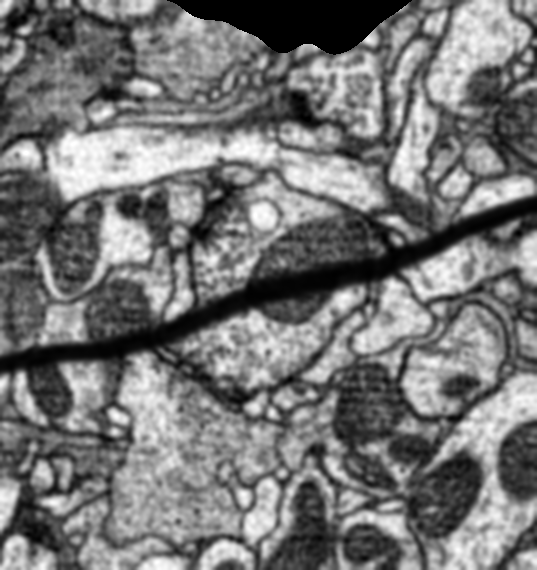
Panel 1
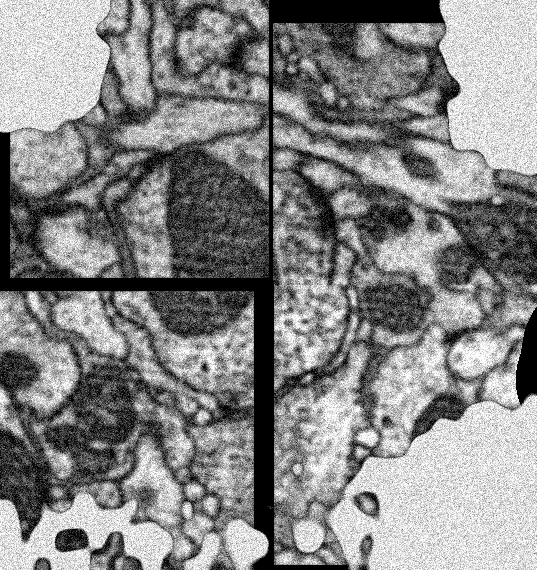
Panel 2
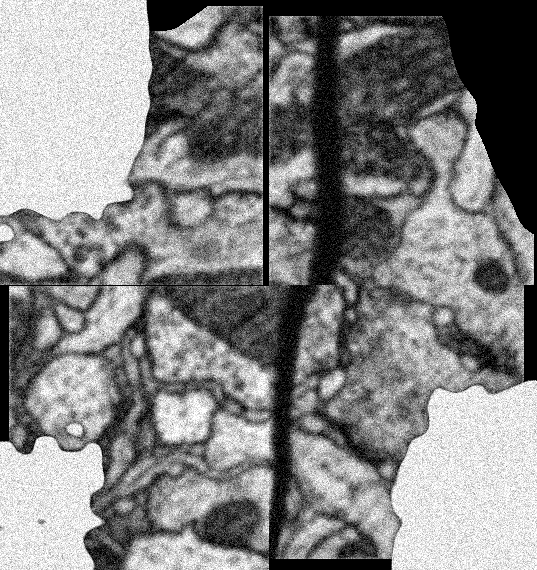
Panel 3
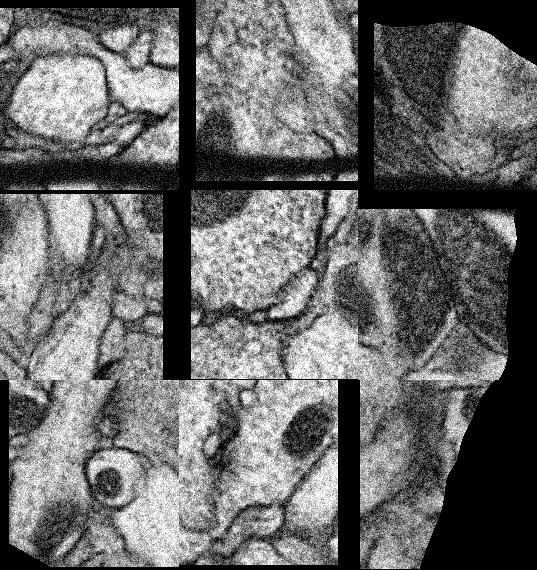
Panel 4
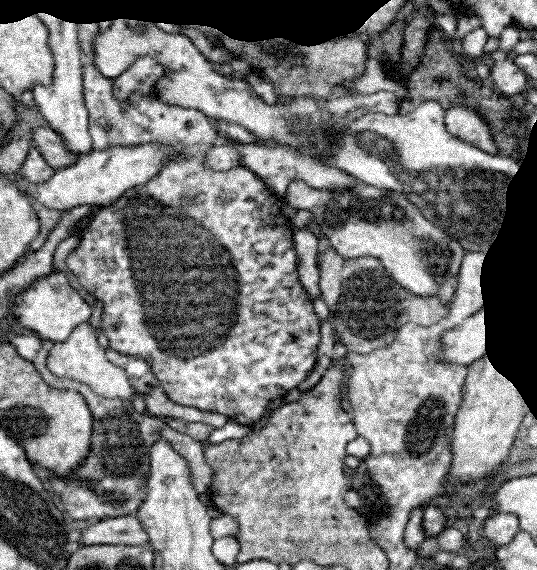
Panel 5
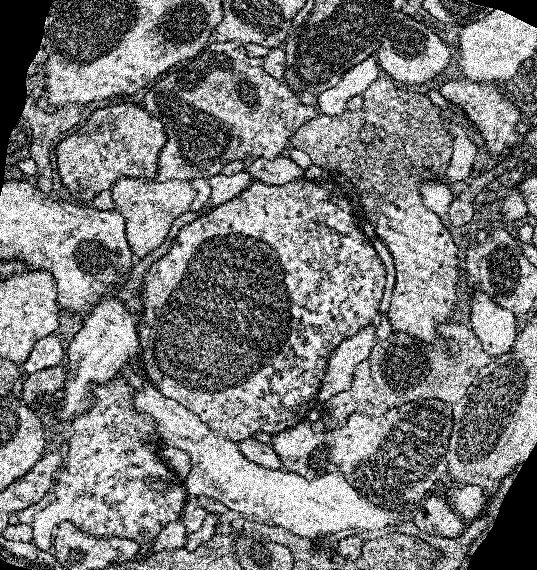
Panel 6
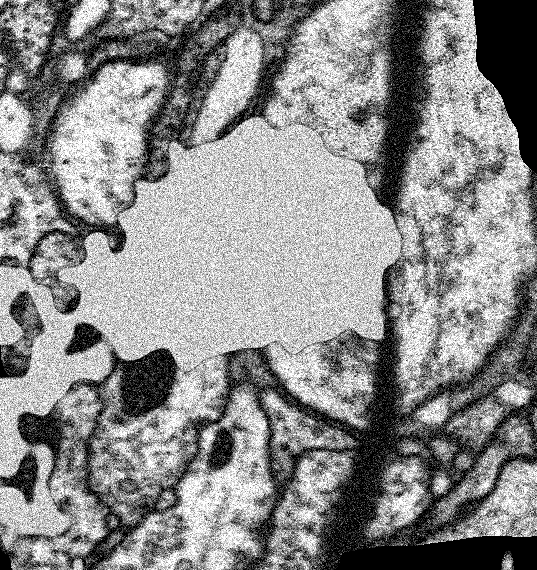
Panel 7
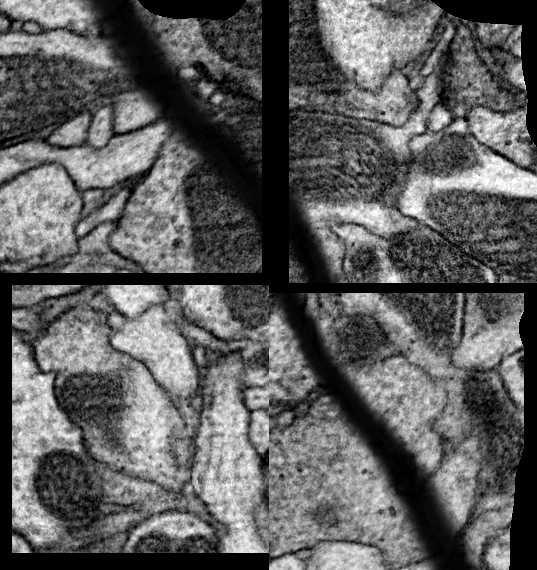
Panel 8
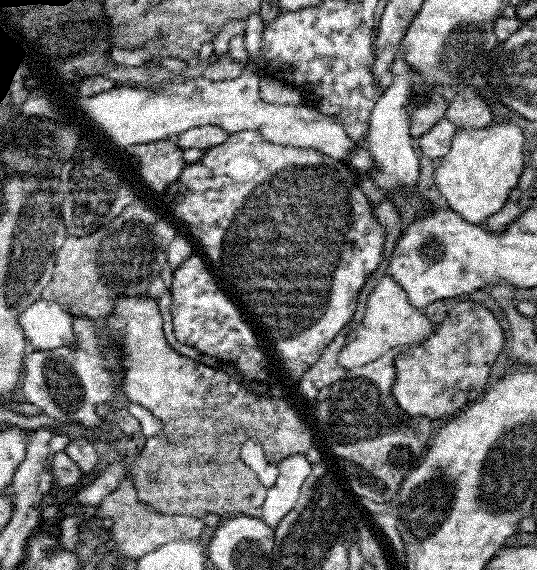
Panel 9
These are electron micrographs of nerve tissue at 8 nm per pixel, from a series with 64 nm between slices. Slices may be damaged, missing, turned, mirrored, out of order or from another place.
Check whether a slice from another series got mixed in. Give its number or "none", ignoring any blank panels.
7

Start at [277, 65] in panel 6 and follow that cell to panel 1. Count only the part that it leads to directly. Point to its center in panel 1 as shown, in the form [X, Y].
[347, 500]

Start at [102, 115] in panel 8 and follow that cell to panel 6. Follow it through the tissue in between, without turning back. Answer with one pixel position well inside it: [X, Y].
[48, 351]

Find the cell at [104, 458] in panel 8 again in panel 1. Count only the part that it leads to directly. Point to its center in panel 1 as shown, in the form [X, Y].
[443, 380]

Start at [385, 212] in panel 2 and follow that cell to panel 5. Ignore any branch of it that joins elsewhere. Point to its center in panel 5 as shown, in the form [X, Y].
[367, 220]

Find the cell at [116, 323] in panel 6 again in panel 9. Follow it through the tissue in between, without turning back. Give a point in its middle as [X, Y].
[397, 163]

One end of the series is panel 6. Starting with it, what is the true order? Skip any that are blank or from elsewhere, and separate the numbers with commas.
6, 9, 1, 2, 5, 3, 4, 8

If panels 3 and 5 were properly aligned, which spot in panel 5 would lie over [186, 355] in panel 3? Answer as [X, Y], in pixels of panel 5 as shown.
[99, 264]

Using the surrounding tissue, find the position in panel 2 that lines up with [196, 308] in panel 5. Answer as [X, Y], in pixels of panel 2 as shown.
[230, 272]

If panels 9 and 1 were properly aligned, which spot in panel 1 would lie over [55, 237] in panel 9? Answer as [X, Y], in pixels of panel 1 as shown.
[43, 296]

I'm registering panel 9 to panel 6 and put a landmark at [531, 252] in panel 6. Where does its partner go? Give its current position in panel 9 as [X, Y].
[44, 413]

